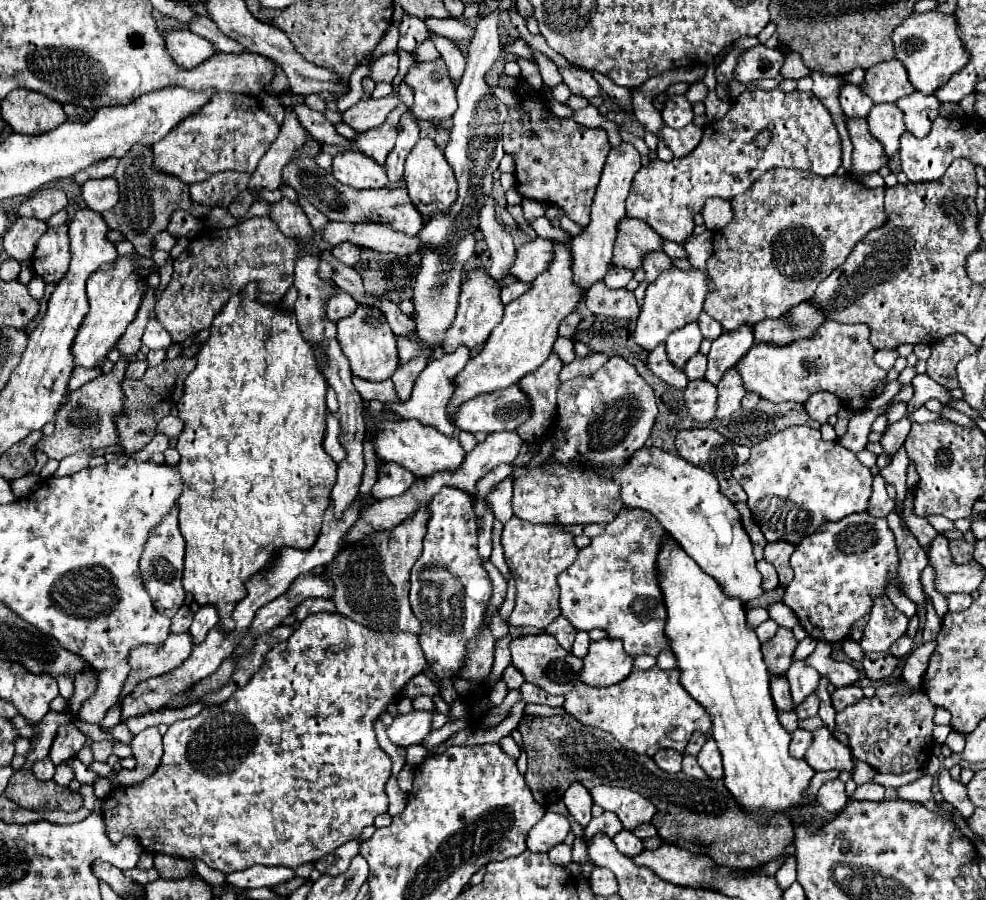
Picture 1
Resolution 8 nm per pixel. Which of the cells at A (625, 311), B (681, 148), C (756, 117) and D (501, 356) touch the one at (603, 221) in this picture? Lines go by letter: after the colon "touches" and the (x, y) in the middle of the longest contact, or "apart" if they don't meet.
A: touches (593, 284)
B: apart
C: touches (629, 190)
D: touches (572, 268)

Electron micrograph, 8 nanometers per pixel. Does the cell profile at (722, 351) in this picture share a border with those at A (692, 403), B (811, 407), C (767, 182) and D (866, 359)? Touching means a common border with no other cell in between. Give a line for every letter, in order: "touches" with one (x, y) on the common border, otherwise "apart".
A: touches (709, 382)
B: apart
C: touches (738, 326)
D: touches (744, 355)

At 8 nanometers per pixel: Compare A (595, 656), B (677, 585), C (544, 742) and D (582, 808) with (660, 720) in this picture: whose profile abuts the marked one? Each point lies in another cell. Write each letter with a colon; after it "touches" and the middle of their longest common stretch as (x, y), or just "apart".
A: touches (606, 685)
B: touches (694, 699)
C: touches (611, 735)
D: apart

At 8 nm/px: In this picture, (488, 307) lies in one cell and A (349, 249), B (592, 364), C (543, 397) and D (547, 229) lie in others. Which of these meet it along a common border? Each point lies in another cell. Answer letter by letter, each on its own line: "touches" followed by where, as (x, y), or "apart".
A: apart
B: apart
C: apart
D: apart

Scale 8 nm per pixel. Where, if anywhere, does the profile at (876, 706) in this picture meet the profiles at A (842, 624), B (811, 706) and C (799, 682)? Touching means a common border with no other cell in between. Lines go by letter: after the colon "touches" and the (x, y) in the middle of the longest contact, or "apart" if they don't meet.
A: apart
B: apart
C: apart

